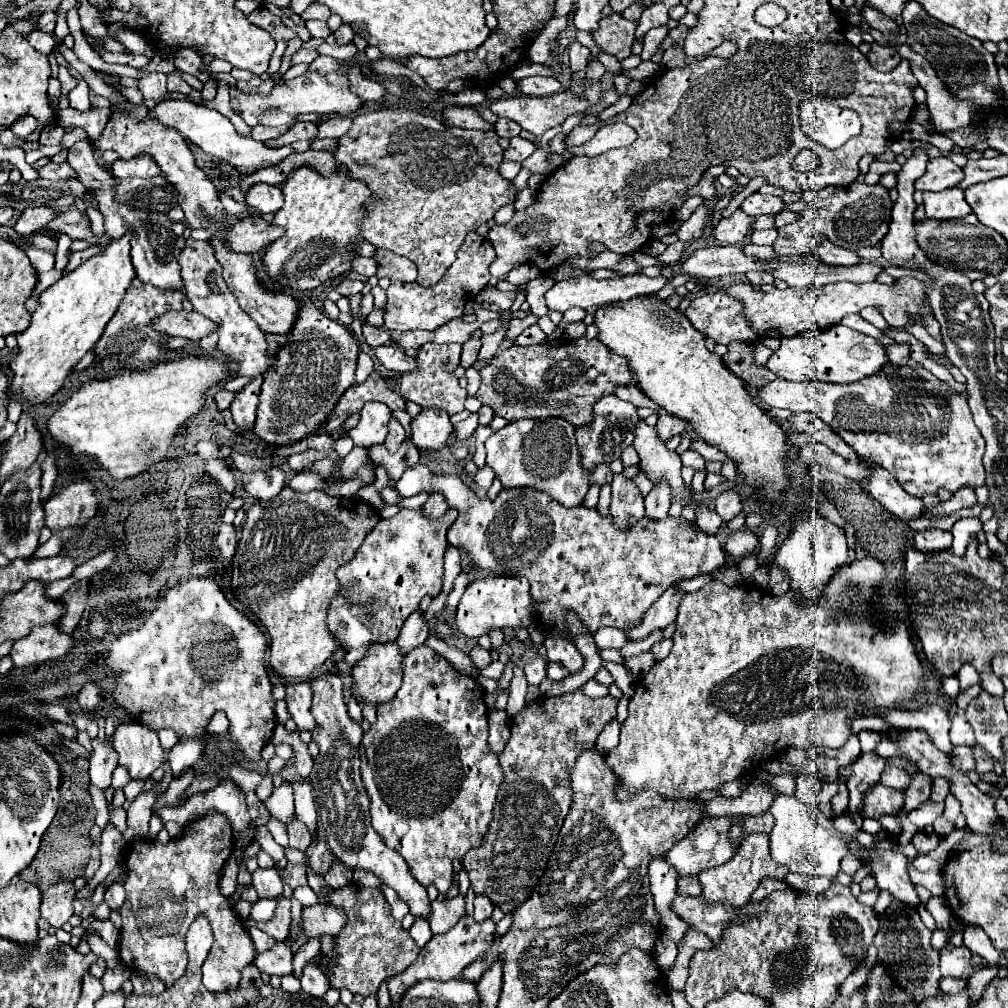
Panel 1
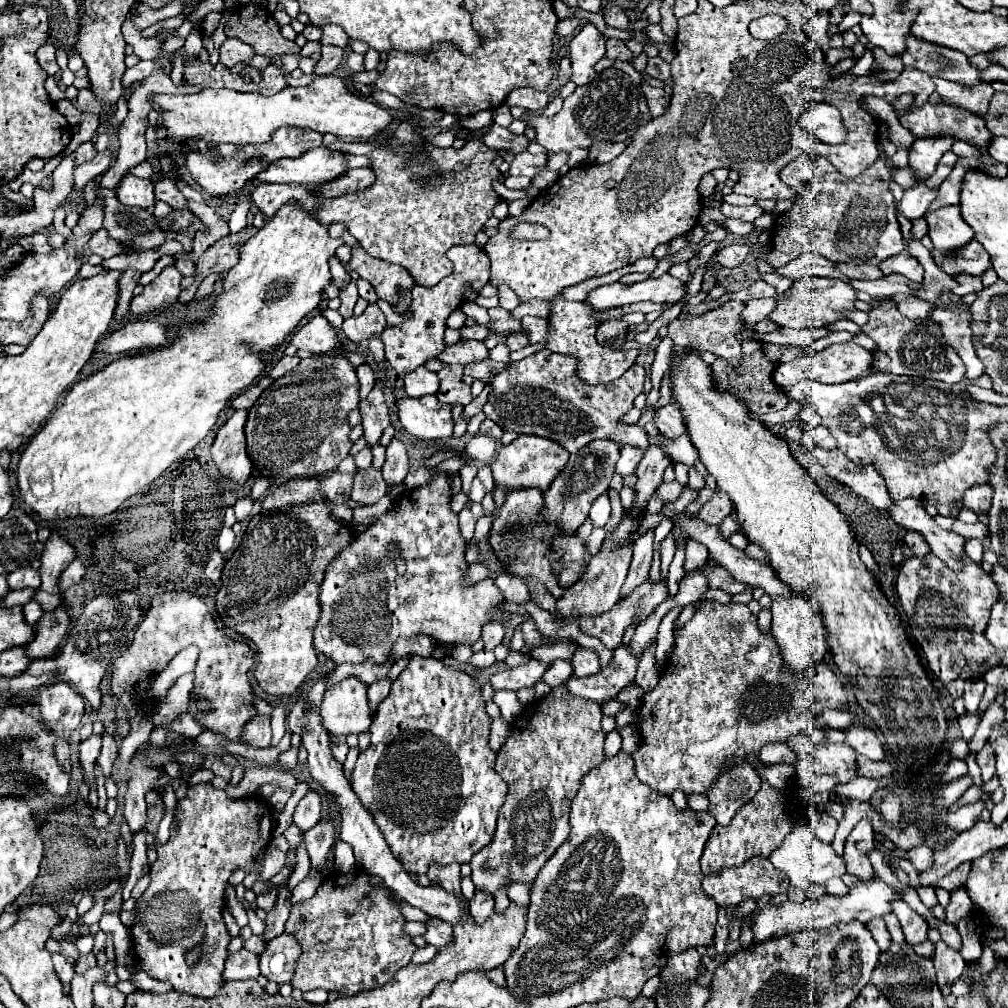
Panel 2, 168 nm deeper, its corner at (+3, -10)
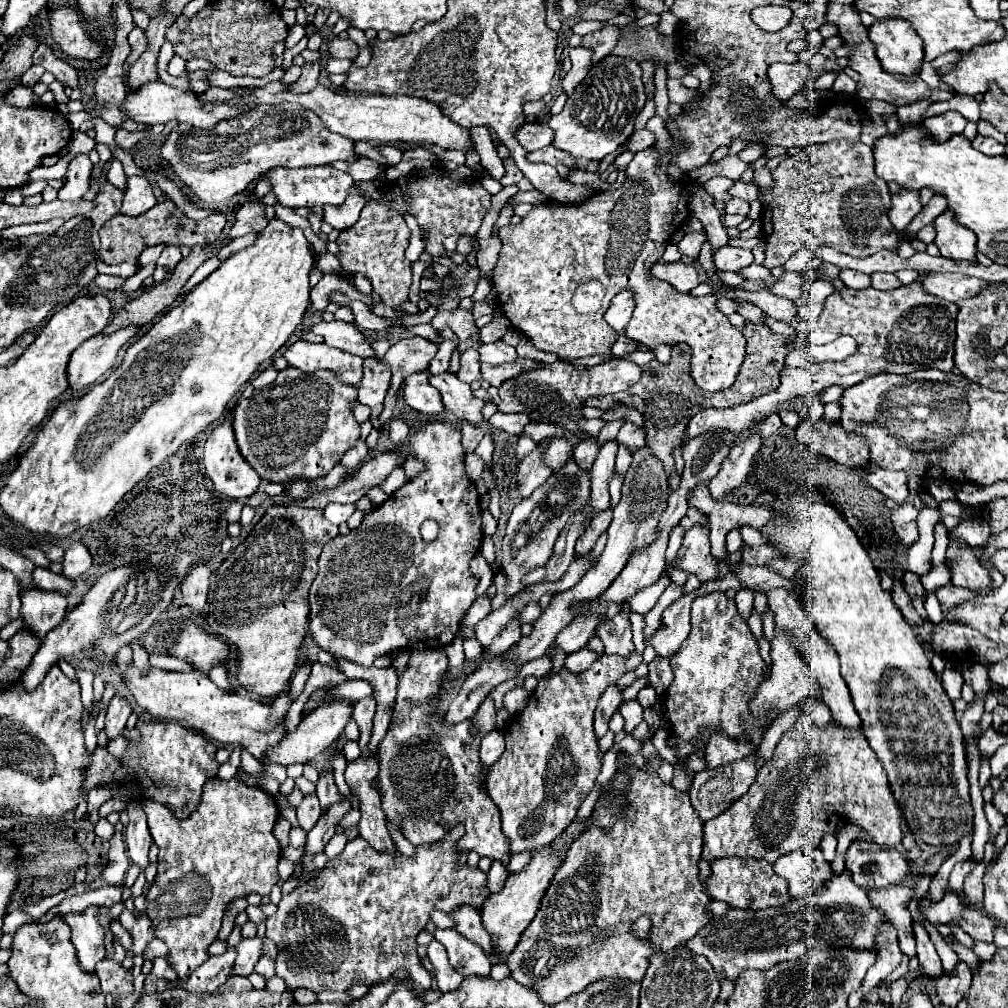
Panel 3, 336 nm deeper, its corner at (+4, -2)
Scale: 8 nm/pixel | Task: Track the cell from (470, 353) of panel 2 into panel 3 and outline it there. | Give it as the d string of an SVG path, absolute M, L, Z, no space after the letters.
M503 340L493 344L483 344L479 348L479 354L481 354L481 362L489 362L489 364L505 364L517 360L517 350L505 344Z

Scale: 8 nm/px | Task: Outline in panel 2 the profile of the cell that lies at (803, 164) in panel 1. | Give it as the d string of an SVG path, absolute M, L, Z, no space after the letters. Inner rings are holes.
M802 154L780 172L780 178L800 196L794 200L794 206L788 212L774 220L774 230L770 230L772 252L768 254L768 262L772 268L784 266L808 252L818 252L830 262L880 264L888 256L904 250L900 224L896 220L896 200L888 190L892 174L884 158L878 158L860 176L848 180L838 174L838 170L826 158ZM810 220L822 220L822 226L814 226L810 230Z

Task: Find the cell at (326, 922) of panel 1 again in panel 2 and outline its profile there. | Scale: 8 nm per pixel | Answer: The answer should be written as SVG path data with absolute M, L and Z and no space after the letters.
M282 932L280 936L276 936L276 940L270 940L268 948L262 952L260 972L268 980L286 984L292 980L298 956L300 956L300 942L294 936L290 936L290 932Z

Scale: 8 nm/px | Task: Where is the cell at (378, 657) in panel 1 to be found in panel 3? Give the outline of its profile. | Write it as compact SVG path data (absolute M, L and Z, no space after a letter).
M337 702L323 704L321 708L307 714L293 732L283 736L281 742L277 742L275 746L269 746L265 750L263 764L281 764L281 766L287 768L291 764L305 764L309 760L313 760L317 754L321 754L327 746L331 746L343 734L343 728L349 722L351 712L353 712L351 704L343 704L343 702L339 702L339 704Z

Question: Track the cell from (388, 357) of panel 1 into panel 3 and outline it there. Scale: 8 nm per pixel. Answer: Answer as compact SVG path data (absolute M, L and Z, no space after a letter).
M445 372L439 376L431 376L431 384L441 392L443 404L457 418L465 418L467 422L481 424L483 422L483 406L485 400L475 398L469 384L459 382L457 376Z

